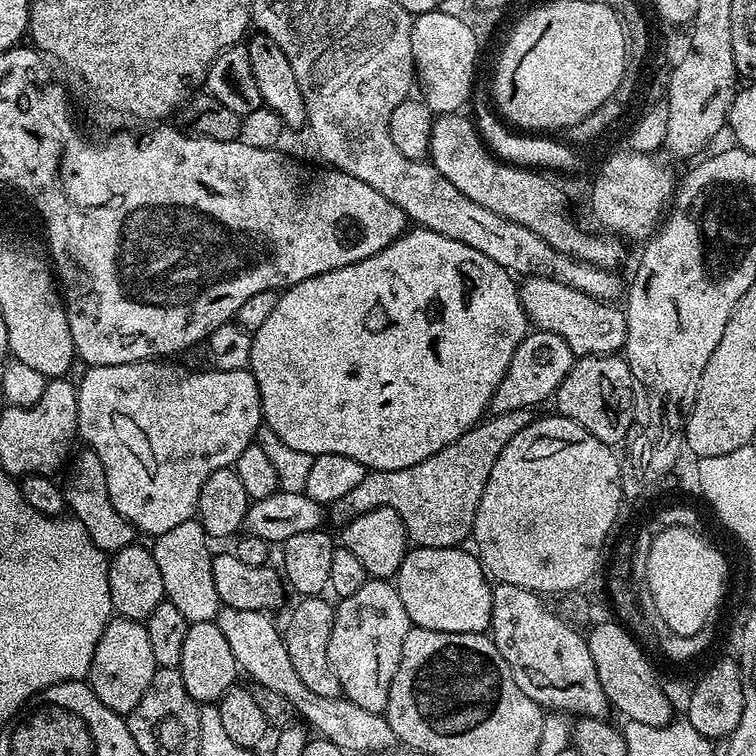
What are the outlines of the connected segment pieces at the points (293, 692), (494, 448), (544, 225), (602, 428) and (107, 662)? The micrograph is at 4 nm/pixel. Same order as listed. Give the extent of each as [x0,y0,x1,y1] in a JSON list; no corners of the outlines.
[[215,607,397,754],[330,408,533,548],[428,114,625,272],[555,355,638,446],[86,618,156,714]]

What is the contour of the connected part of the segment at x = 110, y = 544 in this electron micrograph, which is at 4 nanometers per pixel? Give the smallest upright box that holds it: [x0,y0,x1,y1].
[61,448,138,554]

